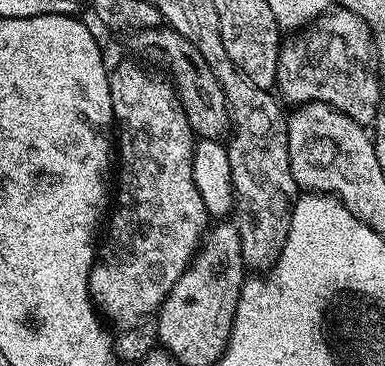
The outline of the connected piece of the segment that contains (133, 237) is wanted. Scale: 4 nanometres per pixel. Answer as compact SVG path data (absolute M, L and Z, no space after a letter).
M123 61L119 66L110 70L111 78L111 98L113 99L113 115L115 116L114 128L117 130L117 181L119 177L119 194L114 194L113 208L109 213L109 221L111 217L111 226L106 226L105 237L107 233L107 242L98 246L95 262L91 268L91 274L87 280L87 286L91 292L91 303L96 310L112 326L120 325L120 330L126 331L134 327L136 323L144 319L150 318L152 314L162 305L163 300L169 295L169 291L173 287L173 283L177 283L177 279L181 279L184 271L191 266L191 258L199 251L199 246L203 240L204 233L209 228L209 214L205 203L201 203L201 195L197 191L197 187L193 183L193 175L191 174L191 157L195 153L195 142L197 137L191 132L190 125L186 121L185 111L182 109L182 103L178 99L175 86L170 80L162 81L159 77L154 77L147 69L142 69L139 65L134 65L131 61Z

